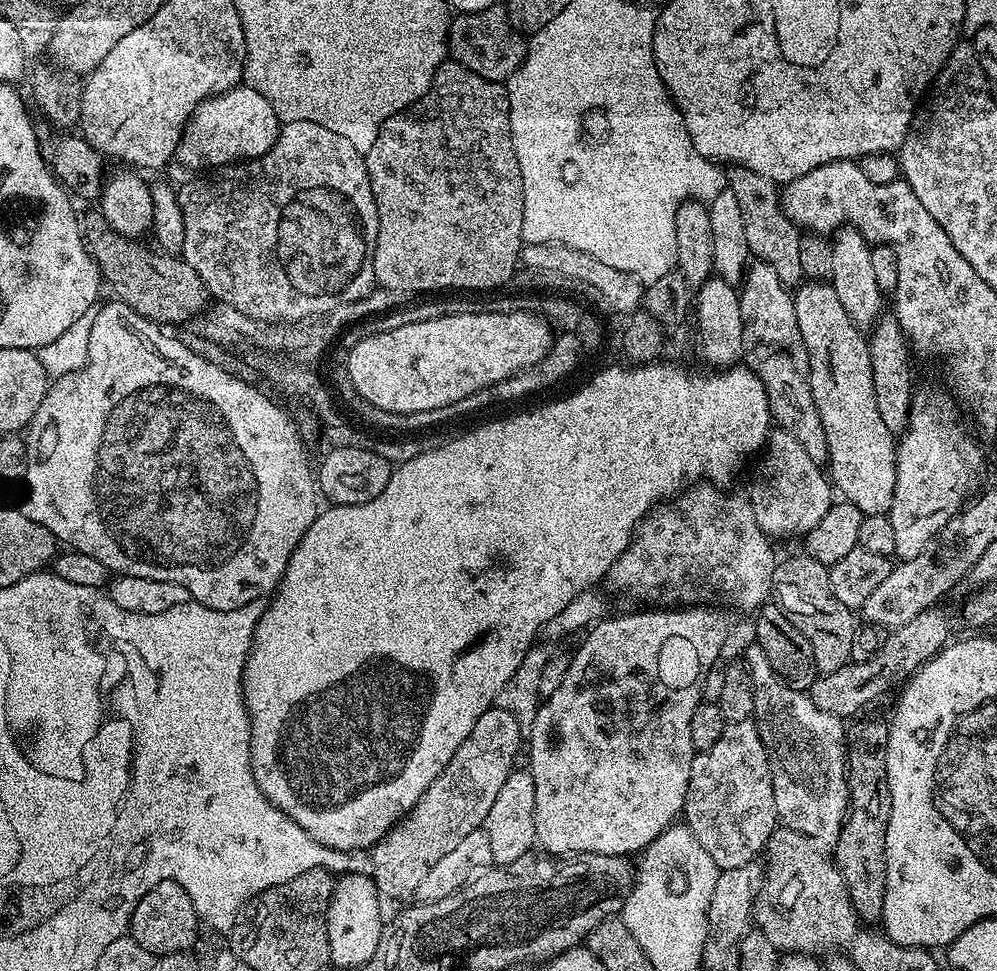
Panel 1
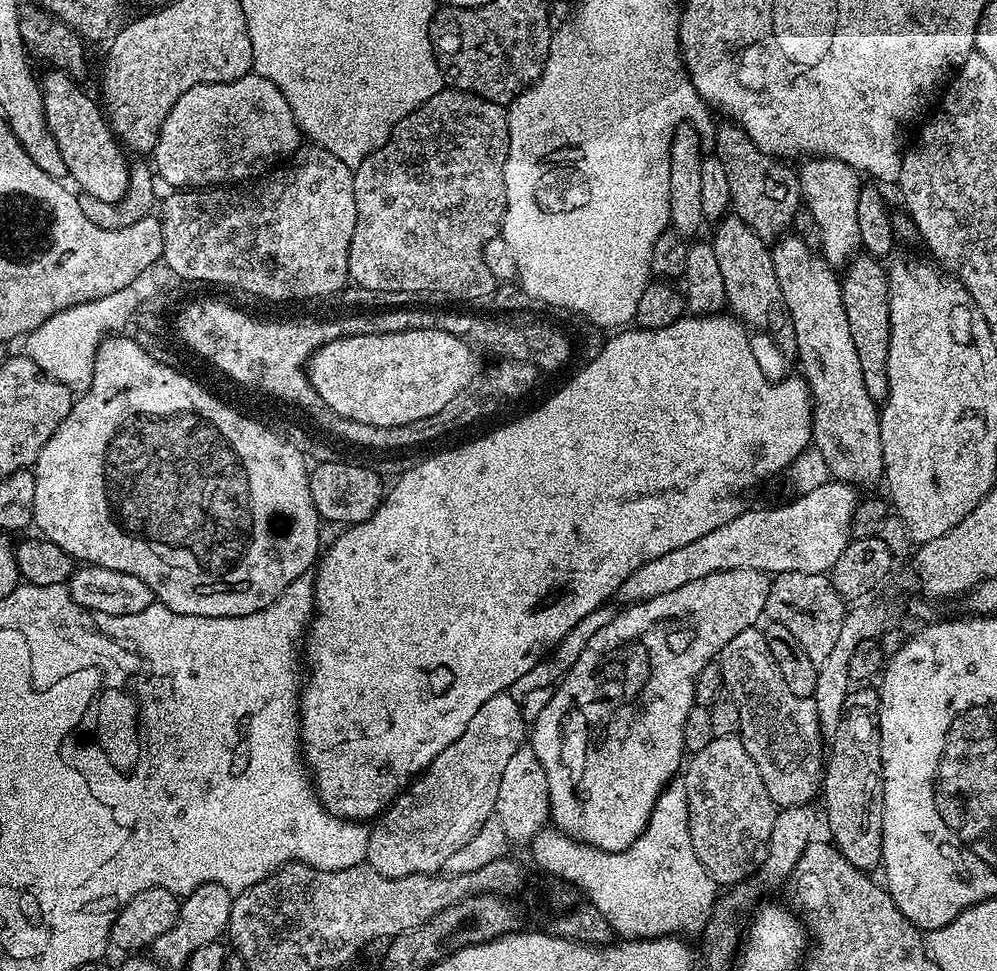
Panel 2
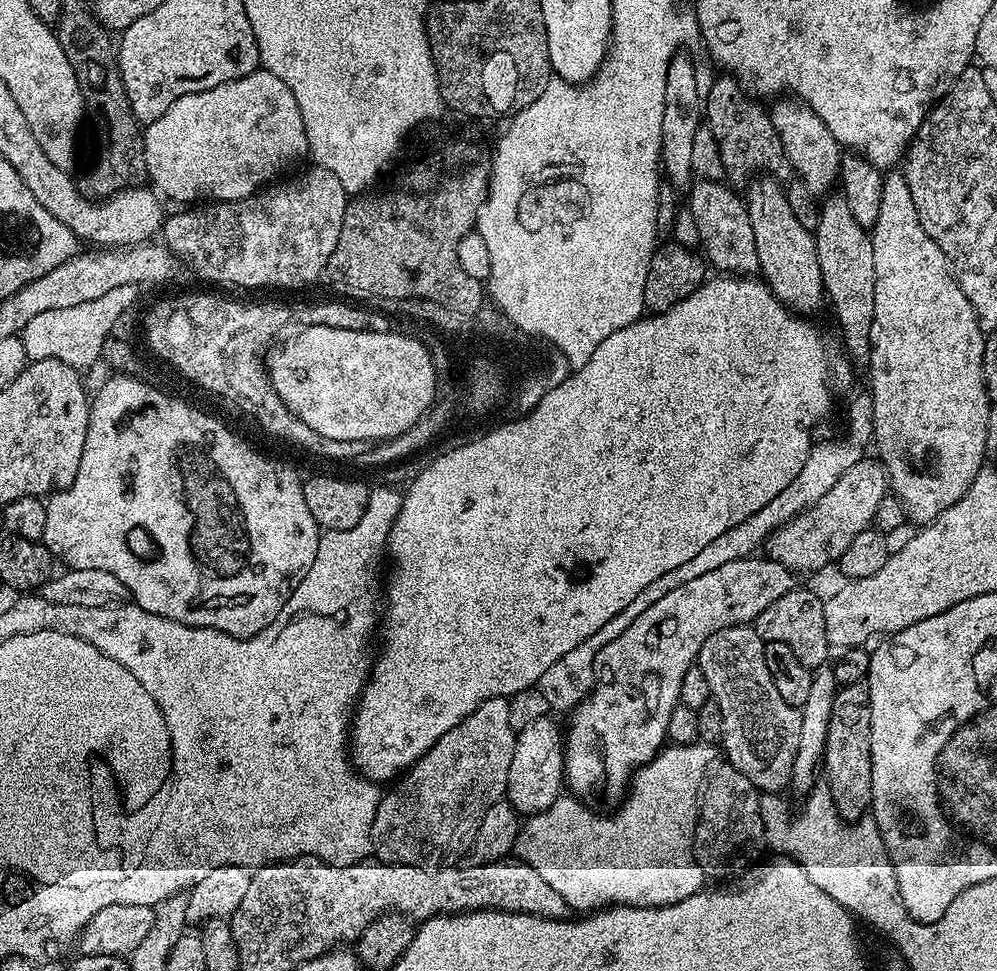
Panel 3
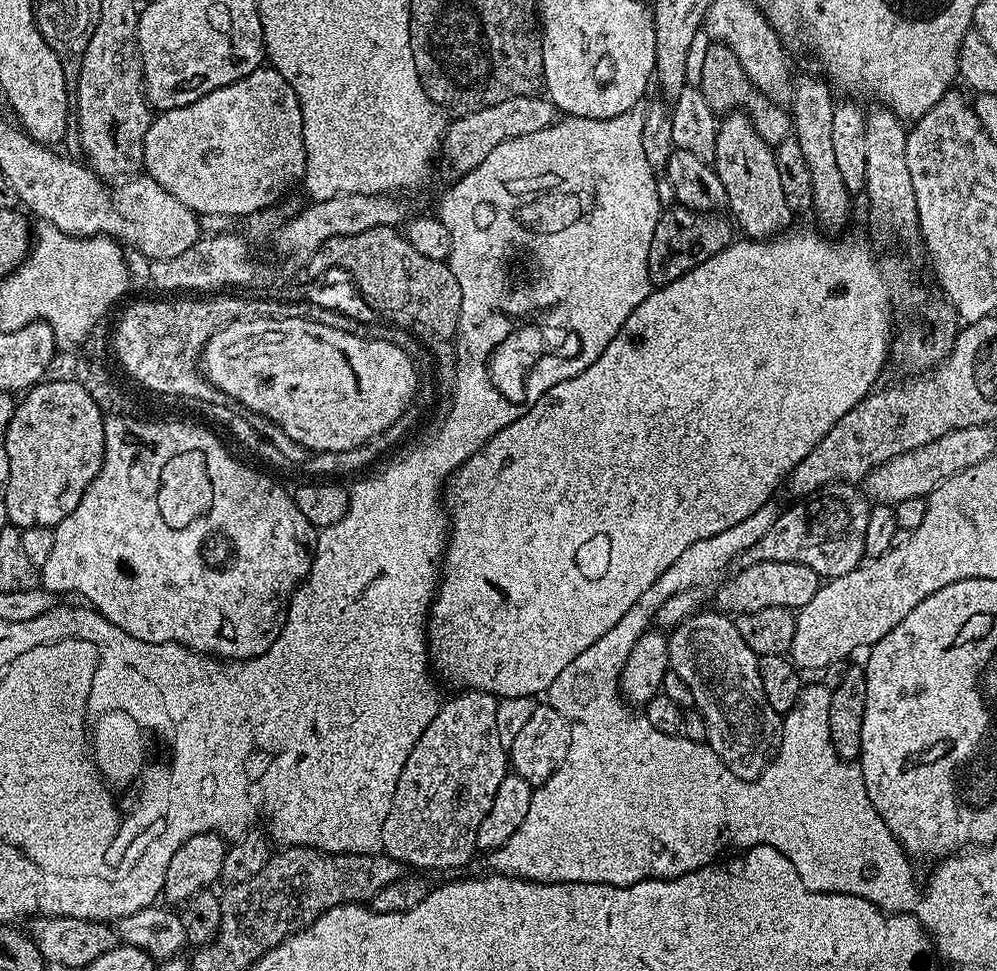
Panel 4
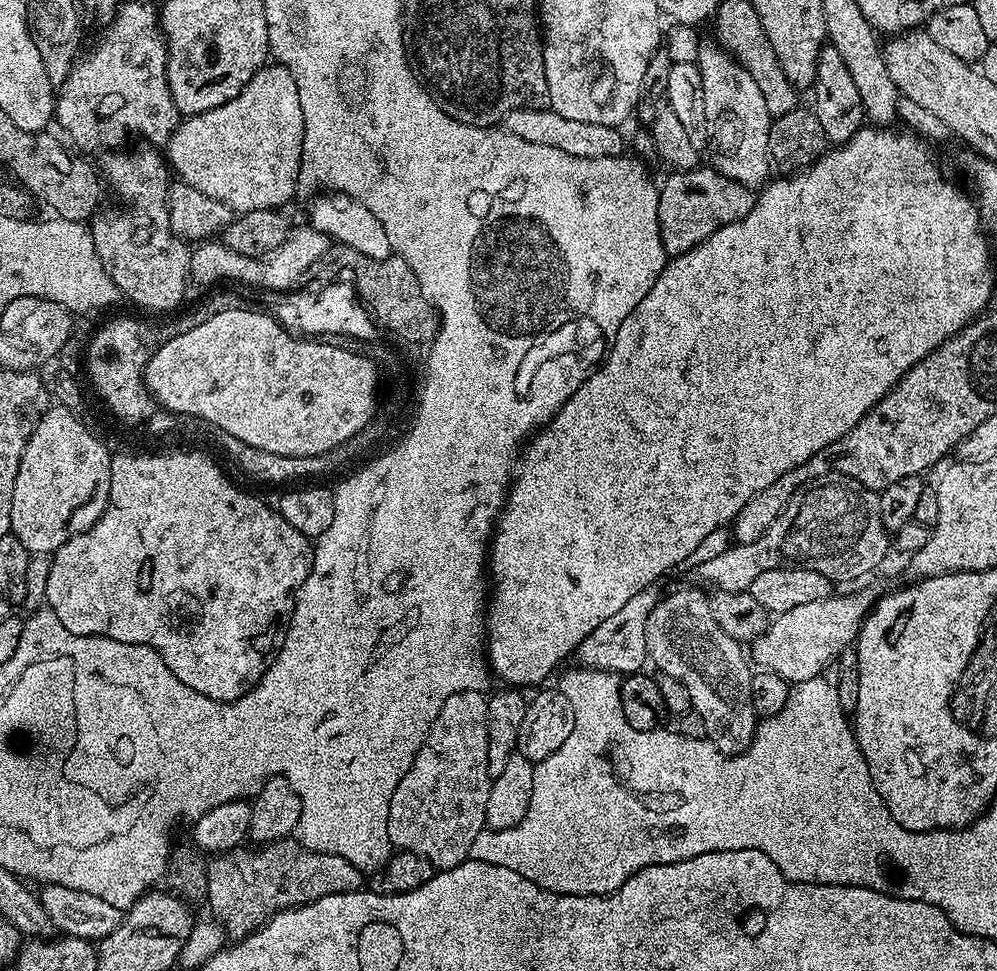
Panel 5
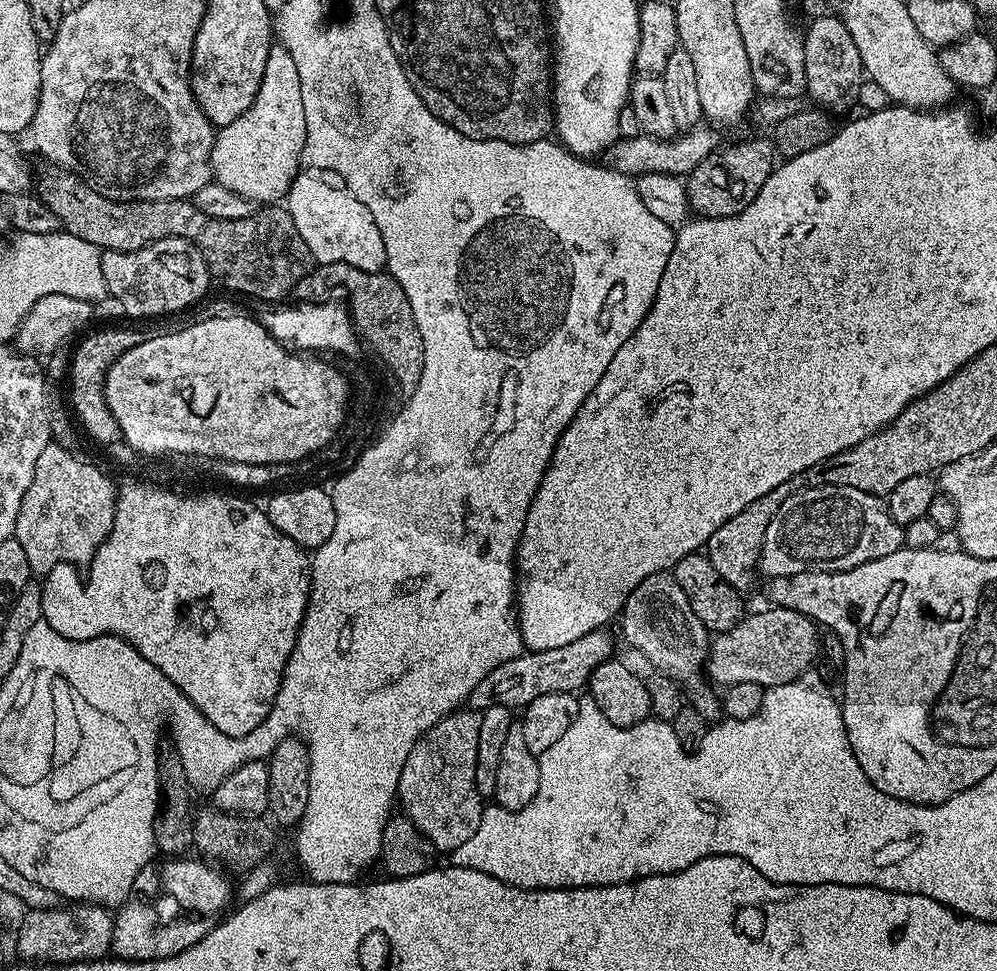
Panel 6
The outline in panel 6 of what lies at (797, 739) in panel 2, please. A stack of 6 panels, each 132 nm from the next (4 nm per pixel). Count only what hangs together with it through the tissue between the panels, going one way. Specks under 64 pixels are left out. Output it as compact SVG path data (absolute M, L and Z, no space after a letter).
M659 572L650 574L646 582L638 582L624 603L623 620L625 638L645 656L643 659L681 685L691 707L698 709L709 722L715 721L721 715L722 700L712 693L713 685L702 675L708 659L710 633L702 622L698 622L698 614L694 614L676 579Z

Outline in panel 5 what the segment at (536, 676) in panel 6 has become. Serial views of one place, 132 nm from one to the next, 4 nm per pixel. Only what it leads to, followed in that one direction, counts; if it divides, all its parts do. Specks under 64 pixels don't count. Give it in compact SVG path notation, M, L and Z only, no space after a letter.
M653 586L646 590L638 590L630 602L626 602L606 622L590 630L587 638L576 647L575 659L585 668L597 668L603 672L617 674L636 674L643 664L649 663L648 647L646 646L646 618L650 618L650 610L659 602L662 592Z

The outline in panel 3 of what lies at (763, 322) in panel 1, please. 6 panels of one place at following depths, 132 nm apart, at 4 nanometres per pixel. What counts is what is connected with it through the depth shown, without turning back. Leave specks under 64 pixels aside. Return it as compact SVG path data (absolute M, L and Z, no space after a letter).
M697 179L687 193L686 207L694 214L699 247L704 248L707 263L711 267L713 264L717 273L752 278L760 270L758 246L754 246L754 226L750 226L747 203L731 191L735 192L727 183Z

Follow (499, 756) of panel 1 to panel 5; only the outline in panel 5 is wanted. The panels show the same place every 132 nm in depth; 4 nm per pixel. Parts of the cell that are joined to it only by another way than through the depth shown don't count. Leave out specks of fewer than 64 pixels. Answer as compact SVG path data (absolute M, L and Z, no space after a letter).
M466 690L458 694L450 694L450 698L446 698L446 706L442 706L442 710L438 710L438 718L434 718L434 722L428 731L428 737L422 742L422 746L418 750L418 754L414 758L414 762L410 766L410 770L406 770L406 774L398 782L398 786L394 790L394 798L390 798L390 814L388 815L388 837L392 843L393 849L401 852L413 852L422 858L426 858L426 862L430 862L433 869L443 870L458 866L461 862L470 857L470 845L474 843L474 838L478 838L478 834L485 831L486 828L486 798L490 798L490 786L492 785L493 773L490 771L488 762L488 747L486 746L486 710L488 709L488 696L482 692L474 690Z

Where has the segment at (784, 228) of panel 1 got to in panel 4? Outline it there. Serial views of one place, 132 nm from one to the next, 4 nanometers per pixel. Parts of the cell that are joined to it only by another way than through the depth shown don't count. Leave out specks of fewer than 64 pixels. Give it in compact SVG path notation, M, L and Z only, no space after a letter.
M712 42L707 46L709 48L705 50L704 57L700 60L698 87L713 112L731 114L739 110L750 118L754 130L758 130L760 137L770 145L775 146L789 139L792 132L792 117L789 109L783 103L773 100L771 96L762 94L762 90L754 86L754 82L750 82L734 50L730 50L725 44L719 42Z

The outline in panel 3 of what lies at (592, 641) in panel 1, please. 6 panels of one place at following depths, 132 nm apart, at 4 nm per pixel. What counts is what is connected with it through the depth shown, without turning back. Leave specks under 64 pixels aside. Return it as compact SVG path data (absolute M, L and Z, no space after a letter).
M753 554L743 560L726 562L726 566L718 566L718 570L706 570L706 574L690 578L690 582L678 586L678 590L670 590L670 594L658 598L650 610L642 610L642 614L638 614L638 618L618 634L618 638L605 640L604 645L596 649L592 663L592 690L571 709L569 716L572 717L568 720L568 728L566 724L563 737L564 779L571 795L588 802L592 802L595 796L600 800L623 801L636 769L649 764L665 747L670 714L680 703L682 674L697 663L702 642L723 628L751 625L758 614L770 606L770 602L778 602L782 594L797 587L798 580L792 569L776 560L759 560L758 557Z

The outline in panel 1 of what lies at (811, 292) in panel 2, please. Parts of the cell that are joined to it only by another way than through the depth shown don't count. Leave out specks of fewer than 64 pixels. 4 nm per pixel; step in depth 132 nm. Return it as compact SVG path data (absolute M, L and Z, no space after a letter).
M804 282L795 289L792 297L794 302L794 318L798 318L798 330L802 334L802 342L806 346L806 354L810 362L810 390L814 394L814 406L818 406L818 418L822 418L822 430L826 432L826 442L828 443L828 463L826 465L827 475L834 485L835 491L840 492L845 501L854 506L864 515L886 514L894 502L894 482L896 481L896 446L897 437L890 430L886 430L886 425L882 423L882 414L878 414L878 405L874 403L874 378L870 374L870 354L868 353L868 341L862 335L861 329L856 327L855 322L848 317L846 310L842 307L842 301L838 294L834 294L831 283L828 282Z

